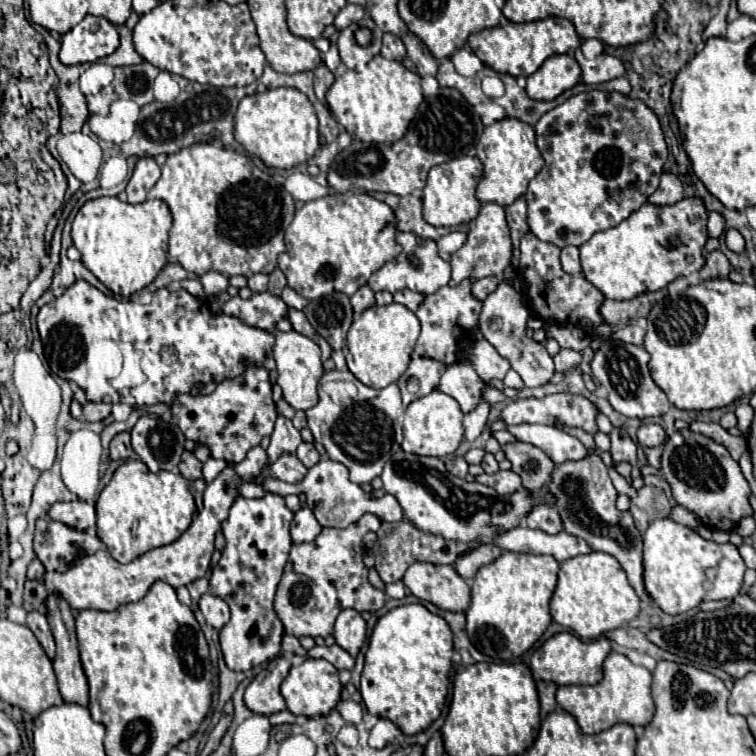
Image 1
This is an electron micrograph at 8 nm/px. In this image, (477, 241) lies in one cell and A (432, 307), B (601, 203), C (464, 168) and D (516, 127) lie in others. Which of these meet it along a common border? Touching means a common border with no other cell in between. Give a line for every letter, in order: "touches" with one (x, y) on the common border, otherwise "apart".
A: touches (462, 281)
B: apart
C: touches (477, 214)
D: touches (494, 202)

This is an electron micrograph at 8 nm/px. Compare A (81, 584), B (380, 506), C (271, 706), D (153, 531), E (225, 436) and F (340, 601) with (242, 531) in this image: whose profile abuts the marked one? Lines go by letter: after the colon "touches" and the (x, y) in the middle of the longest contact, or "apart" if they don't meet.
A: touches (228, 511)
B: touches (277, 494)
C: touches (273, 658)
D: apart
E: apart
F: touches (276, 590)

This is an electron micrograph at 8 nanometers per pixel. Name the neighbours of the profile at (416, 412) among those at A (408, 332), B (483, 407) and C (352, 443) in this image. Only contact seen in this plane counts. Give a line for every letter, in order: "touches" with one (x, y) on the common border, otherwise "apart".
A: apart
B: touches (463, 427)
C: touches (401, 417)

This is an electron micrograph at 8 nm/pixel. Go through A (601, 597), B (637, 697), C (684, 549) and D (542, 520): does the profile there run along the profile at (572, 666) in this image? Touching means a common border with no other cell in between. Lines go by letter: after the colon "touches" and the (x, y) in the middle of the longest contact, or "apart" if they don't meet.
A: touches (580, 638)
B: touches (589, 683)
C: apart
D: apart

